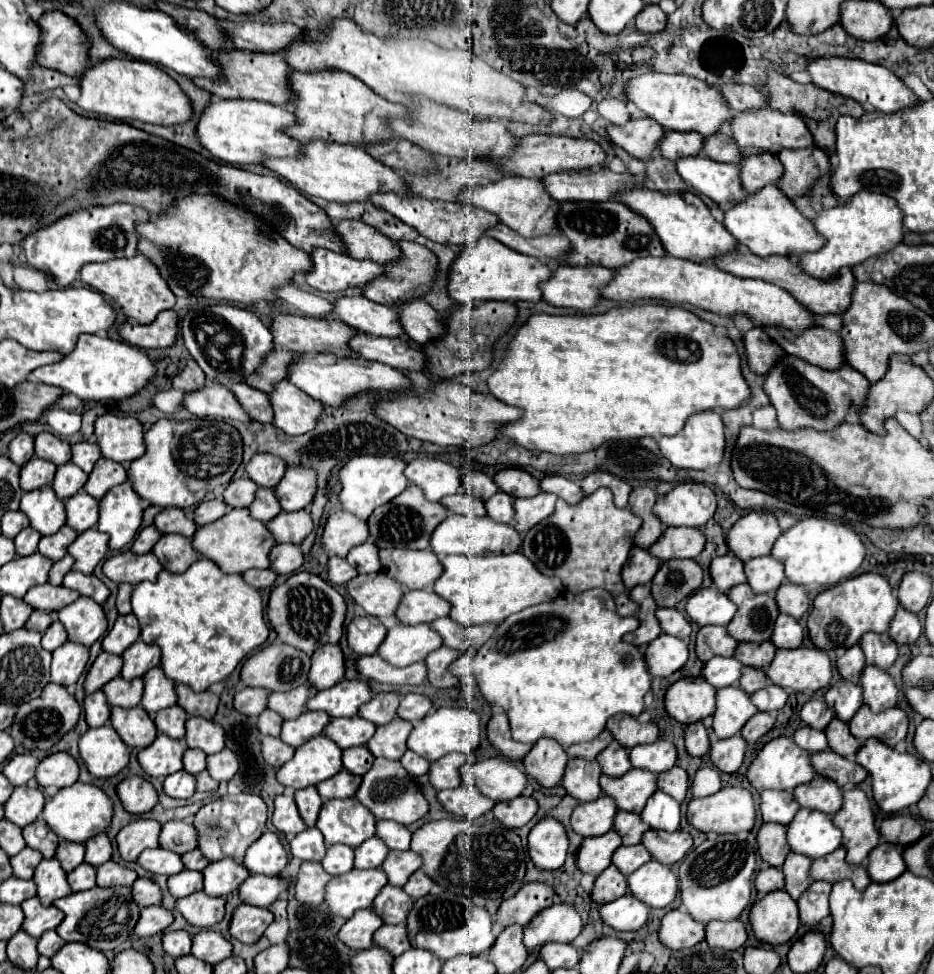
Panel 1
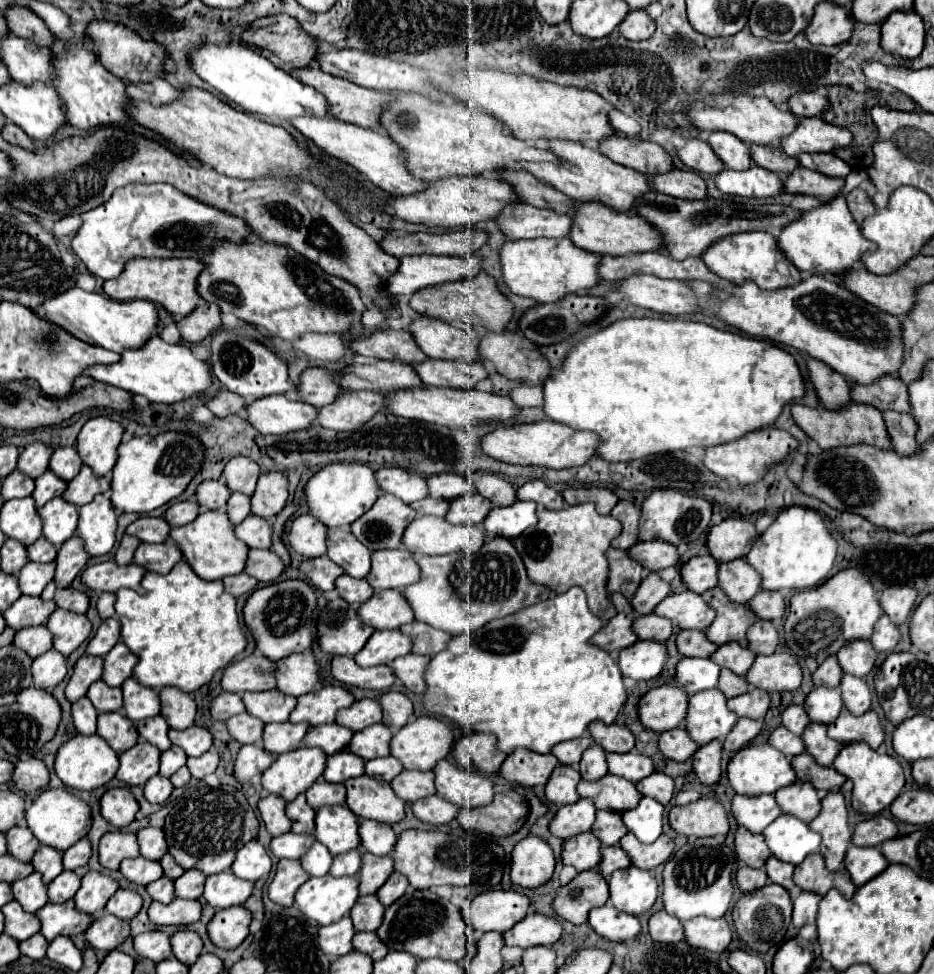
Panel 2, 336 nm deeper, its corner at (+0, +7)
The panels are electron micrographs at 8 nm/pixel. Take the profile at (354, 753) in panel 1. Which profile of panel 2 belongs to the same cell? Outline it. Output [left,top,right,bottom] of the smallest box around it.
[322,750,364,784]

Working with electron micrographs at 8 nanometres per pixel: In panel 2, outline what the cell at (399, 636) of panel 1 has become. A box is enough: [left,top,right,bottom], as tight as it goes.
[354,630,412,666]

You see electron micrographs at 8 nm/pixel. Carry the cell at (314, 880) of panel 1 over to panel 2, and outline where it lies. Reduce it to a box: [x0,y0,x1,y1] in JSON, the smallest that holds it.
[268,860,310,906]

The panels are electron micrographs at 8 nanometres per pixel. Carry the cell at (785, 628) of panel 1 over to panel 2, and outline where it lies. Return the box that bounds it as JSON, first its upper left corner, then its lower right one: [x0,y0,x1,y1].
[748,620,778,654]

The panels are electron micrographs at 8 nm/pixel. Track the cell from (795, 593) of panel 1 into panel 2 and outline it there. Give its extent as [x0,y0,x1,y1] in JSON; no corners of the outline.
[750,590,786,620]

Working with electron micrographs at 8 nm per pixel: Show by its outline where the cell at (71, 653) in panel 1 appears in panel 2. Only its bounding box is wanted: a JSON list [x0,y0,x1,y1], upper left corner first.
[32,650,66,690]

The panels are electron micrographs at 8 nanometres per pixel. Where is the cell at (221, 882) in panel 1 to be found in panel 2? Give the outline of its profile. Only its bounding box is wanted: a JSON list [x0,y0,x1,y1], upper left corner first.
[174,870,206,900]

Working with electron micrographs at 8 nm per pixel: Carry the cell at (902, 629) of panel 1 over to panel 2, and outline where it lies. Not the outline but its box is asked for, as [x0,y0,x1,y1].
[870,616,900,652]

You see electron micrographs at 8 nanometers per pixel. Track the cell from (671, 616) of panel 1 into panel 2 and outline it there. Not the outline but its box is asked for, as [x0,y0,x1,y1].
[632,614,672,642]

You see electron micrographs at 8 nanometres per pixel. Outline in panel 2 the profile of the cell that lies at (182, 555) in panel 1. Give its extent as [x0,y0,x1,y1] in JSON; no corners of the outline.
[134,544,182,574]

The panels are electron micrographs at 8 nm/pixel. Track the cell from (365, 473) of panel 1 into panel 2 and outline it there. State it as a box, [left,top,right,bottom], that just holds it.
[304,462,380,528]

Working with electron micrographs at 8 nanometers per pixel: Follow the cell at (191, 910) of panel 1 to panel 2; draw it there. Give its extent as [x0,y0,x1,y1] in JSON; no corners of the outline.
[148,898,202,926]

